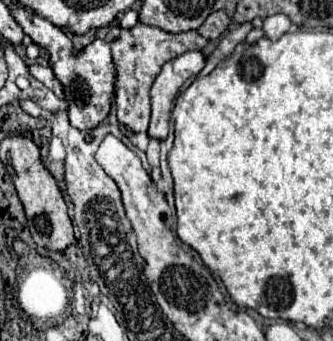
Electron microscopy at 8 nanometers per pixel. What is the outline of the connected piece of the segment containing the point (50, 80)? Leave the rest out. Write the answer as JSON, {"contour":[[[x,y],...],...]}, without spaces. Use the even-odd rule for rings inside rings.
{"contour":[[[33,63],[33,65],[29,65],[29,71],[31,71],[31,75],[33,75],[35,79],[39,79],[41,83],[45,83],[49,89],[53,89],[57,97],[61,97],[61,99],[65,97],[65,95],[63,95],[63,87],[61,87],[61,83],[57,81],[57,77],[53,75],[53,71],[51,71],[47,65]]]}

